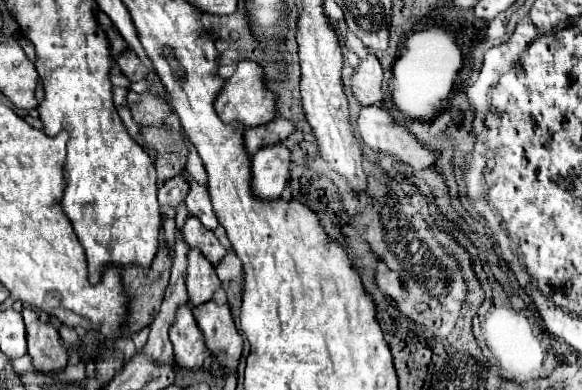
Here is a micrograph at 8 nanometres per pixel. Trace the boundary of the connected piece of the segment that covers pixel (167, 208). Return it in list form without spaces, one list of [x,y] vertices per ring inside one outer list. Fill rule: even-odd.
[[[176,175],[174,179],[166,181],[162,187],[158,187],[158,203],[162,217],[176,217],[176,209],[180,203],[184,203],[184,197],[188,193],[188,183]]]

